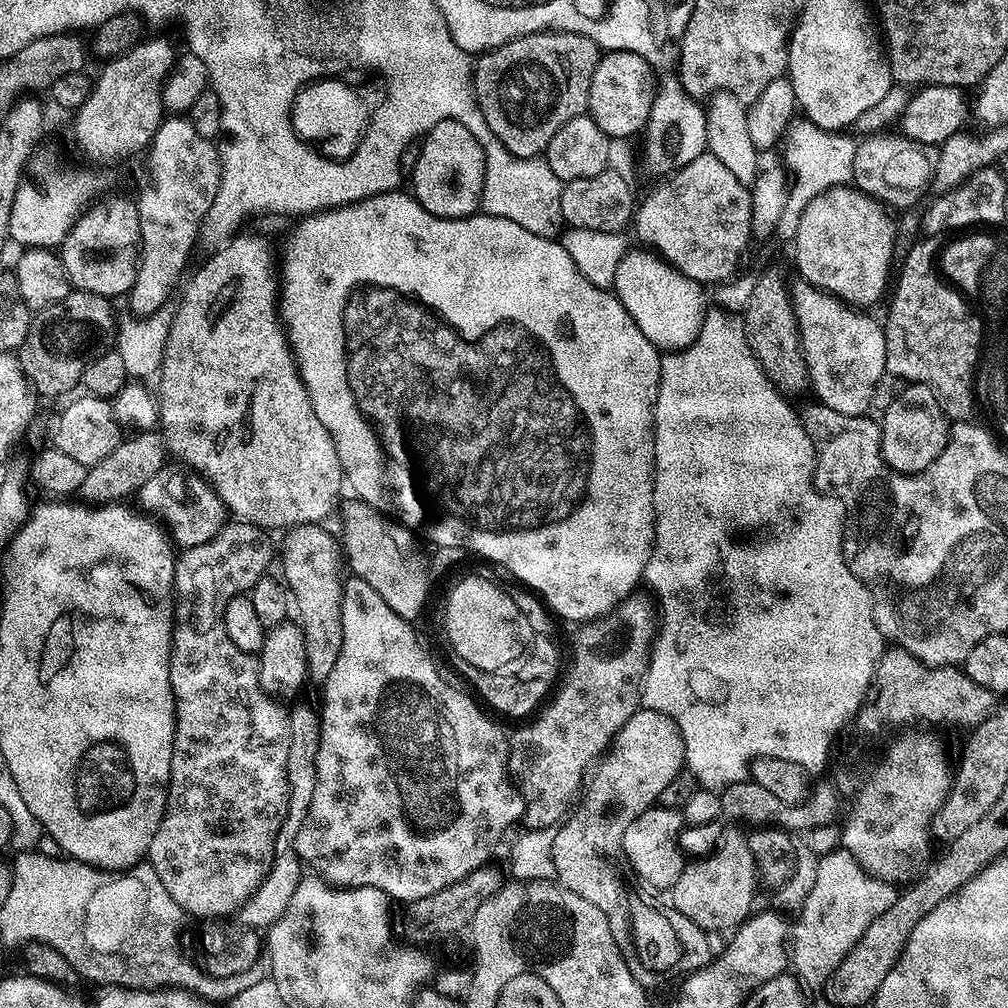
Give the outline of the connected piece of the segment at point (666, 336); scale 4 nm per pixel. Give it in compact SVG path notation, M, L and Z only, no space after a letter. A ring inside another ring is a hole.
M646 250L627 253L620 261L613 280L613 293L624 309L634 318L642 334L662 352L688 348L701 332L702 322L709 309L705 287L681 274L667 261Z

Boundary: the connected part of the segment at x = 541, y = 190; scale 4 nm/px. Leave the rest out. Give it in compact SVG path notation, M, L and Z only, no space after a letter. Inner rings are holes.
M468 92L468 108L460 108L460 116L456 119L474 134L478 146L482 146L484 160L492 160L492 184L488 184L488 192L482 190L480 208L488 204L492 208L492 216L498 212L498 218L510 218L510 222L518 222L518 226L526 226L530 234L538 234L549 238L561 235L564 219L560 205L560 189L562 181L550 170L547 160L543 158L518 158L498 142L494 130L486 126L486 118L476 101L476 92Z

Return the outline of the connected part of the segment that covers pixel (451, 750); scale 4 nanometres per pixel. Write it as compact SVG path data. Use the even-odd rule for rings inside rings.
M352 576L343 581L344 593L342 594L342 650L338 654L338 662L334 662L334 670L330 670L330 678L326 678L326 682L322 686L324 692L324 706L320 706L318 713L320 717L320 745L317 750L317 785L314 787L314 798L309 808L308 820L304 824L304 828L298 831L296 840L297 854L305 865L308 864L309 869L315 870L323 879L327 880L333 886L341 888L377 888L382 890L393 901L401 900L407 902L417 900L418 898L426 898L435 892L441 892L446 886L450 886L454 882L458 882L462 878L466 878L474 870L485 867L489 863L488 855L492 852L492 847L500 840L500 835L511 826L512 823L519 821L524 814L524 800L520 797L520 792L516 785L509 779L508 774L508 741L506 732L503 732L494 721L493 717L471 695L467 696L464 692L459 692L452 684L447 684L440 677L440 672L436 669L434 661L428 657L428 652L424 649L424 644L418 637L412 633L413 625L409 621L403 620L398 614L394 614L394 610L390 610L390 606L386 606L386 602L382 602L382 598L378 594L378 590L374 590L374 586L370 586L370 582L362 582L362 578Z

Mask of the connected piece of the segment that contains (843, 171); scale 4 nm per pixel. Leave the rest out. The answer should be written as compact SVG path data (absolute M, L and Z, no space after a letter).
M797 118L792 121L782 142L782 161L785 169L791 174L791 180L787 203L784 204L775 233L779 239L790 242L796 238L801 217L816 197L820 197L828 189L845 187L851 183L856 145L857 141L848 137L847 133L818 127L810 119Z

